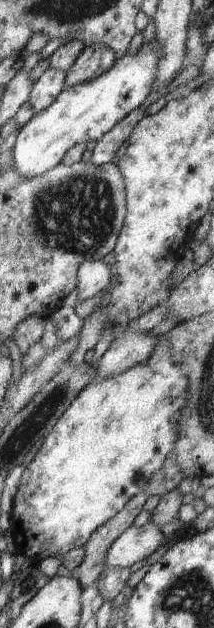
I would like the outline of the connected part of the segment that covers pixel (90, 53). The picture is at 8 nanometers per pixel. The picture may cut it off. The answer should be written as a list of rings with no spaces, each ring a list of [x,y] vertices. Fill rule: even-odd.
[[[100,42],[86,46],[75,58],[74,64],[65,71],[65,86],[76,86],[100,78],[112,68],[113,61],[114,54],[108,46]]]

